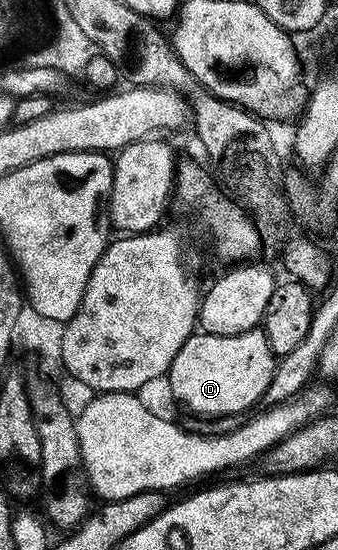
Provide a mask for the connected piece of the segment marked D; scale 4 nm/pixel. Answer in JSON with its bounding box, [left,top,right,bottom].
[167,329,278,420]

